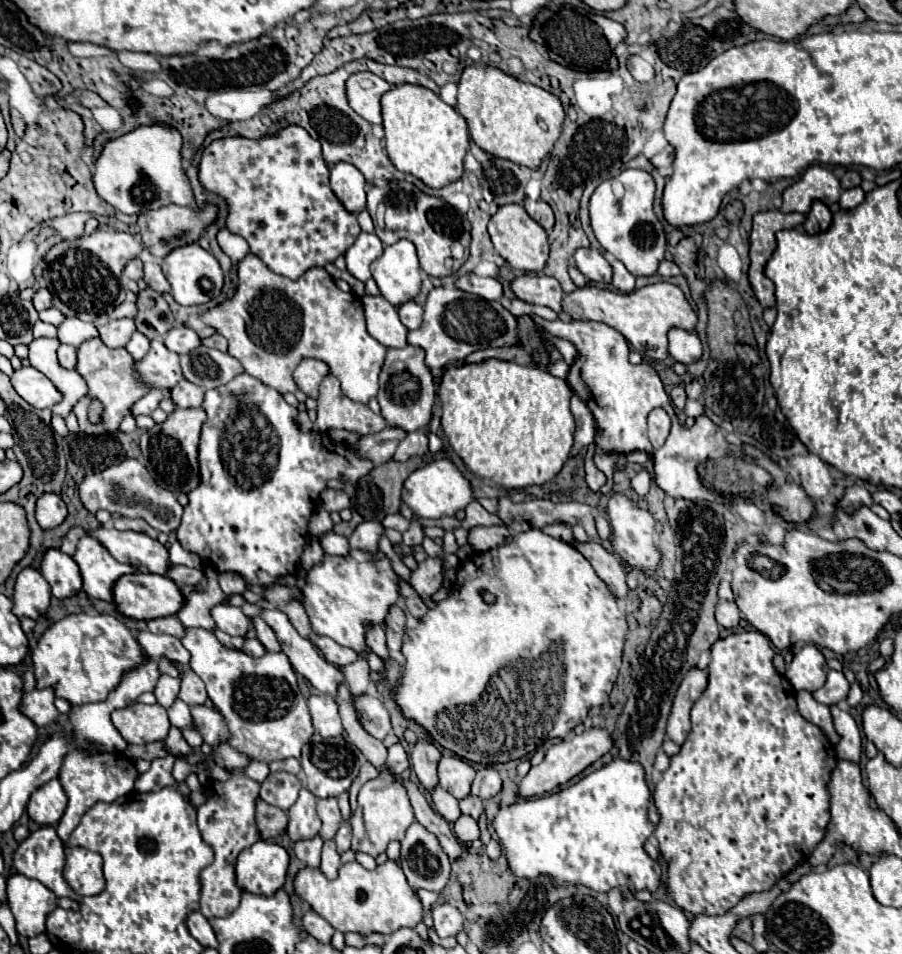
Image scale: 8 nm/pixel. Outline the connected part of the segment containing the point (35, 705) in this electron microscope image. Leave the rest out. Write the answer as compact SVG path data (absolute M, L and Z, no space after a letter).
M34 688L22 698L22 714L28 716L36 726L46 726L58 718L58 708L54 706L54 688Z

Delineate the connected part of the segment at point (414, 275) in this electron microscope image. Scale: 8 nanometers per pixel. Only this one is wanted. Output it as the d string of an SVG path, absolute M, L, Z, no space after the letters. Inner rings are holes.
M398 240L384 248L384 254L370 266L380 294L394 306L402 306L418 296L422 284L422 268L418 264L416 246L410 240Z

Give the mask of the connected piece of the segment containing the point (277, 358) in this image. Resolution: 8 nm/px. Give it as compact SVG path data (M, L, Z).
M248 254L238 264L240 286L234 298L224 300L220 306L202 314L202 320L216 328L228 340L228 352L240 360L246 374L260 380L262 384L278 390L280 394L294 392L292 372L302 358L316 358L328 364L330 374L340 380L342 392L356 402L368 404L370 398L378 394L378 374L384 364L386 346L382 346L376 338L372 338L366 330L364 308L356 294L342 292L332 276L324 268L310 268L298 280L290 280L286 276L274 274L258 256Z

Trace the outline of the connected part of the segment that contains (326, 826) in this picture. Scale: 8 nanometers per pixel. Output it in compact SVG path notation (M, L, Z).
M324 798L324 800L318 800L316 812L318 812L320 820L322 820L322 830L320 830L322 840L330 840L330 838L334 838L334 834L336 834L340 822L342 822L340 808L338 808L336 798Z

